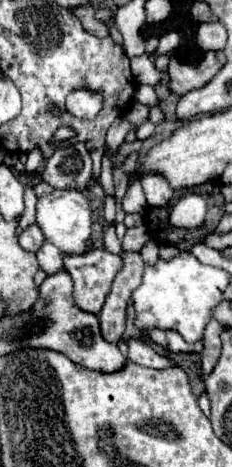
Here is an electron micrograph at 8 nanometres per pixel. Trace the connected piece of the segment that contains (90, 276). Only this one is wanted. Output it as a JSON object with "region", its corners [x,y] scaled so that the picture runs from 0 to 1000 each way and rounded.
{"region":[[[397,533],[362,546],[267,546],[276,572],[319,597],[319,645],[353,666],[422,675],[526,555],[457,533]]]}

